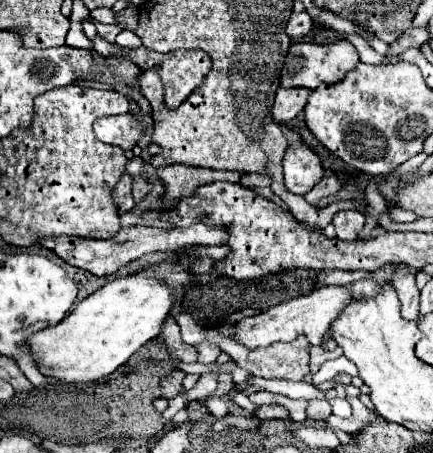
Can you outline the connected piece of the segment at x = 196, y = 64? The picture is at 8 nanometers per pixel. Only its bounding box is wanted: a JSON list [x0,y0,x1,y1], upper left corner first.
[91,36,211,108]

